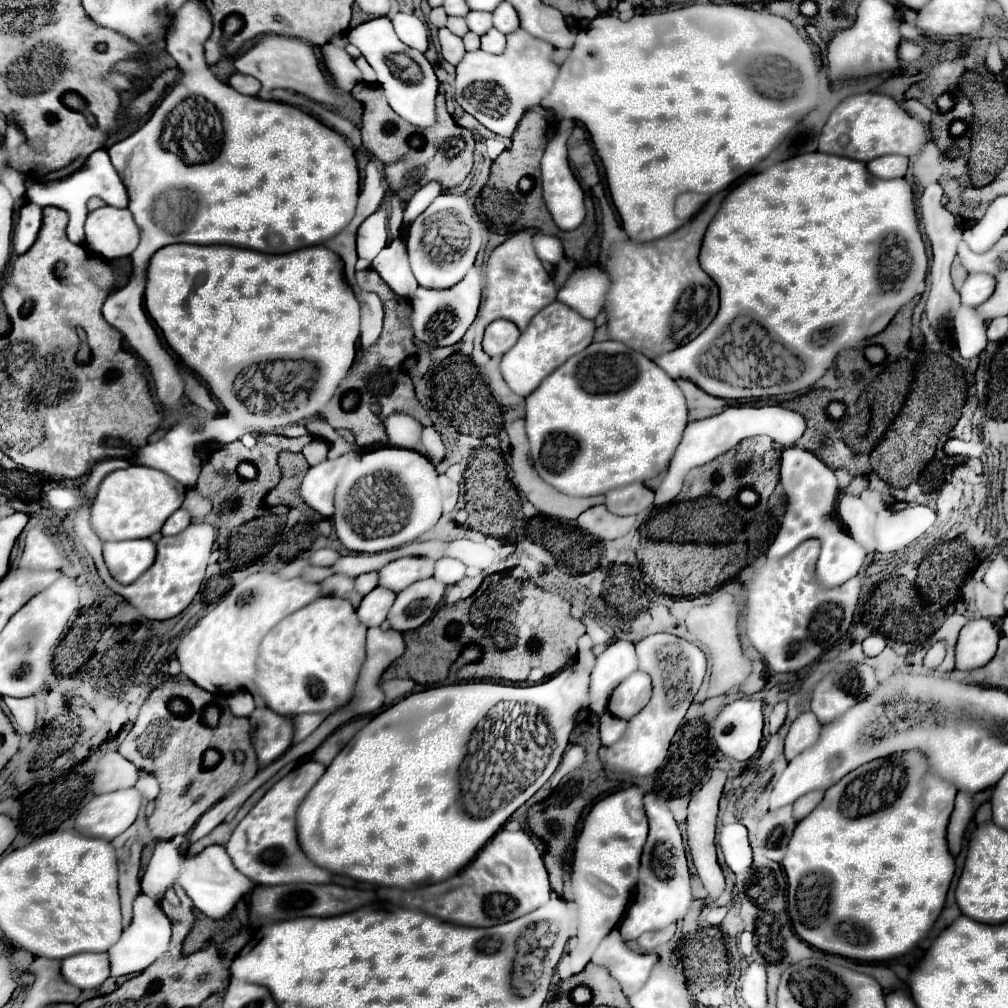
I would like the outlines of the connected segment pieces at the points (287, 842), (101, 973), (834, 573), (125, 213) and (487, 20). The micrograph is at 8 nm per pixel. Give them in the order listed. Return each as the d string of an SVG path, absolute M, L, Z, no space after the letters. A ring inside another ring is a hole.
M303 763L287 777L275 783L263 799L247 813L247 817L235 827L229 843L225 845L233 865L257 885L281 885L281 883L331 883L331 873L315 865L301 849L297 839L295 817L297 809L311 791L311 787L325 773L321 763Z
M81 953L63 959L61 973L67 983L79 989L99 987L109 977L109 955L107 953Z
M835 531L829 539L821 539L821 555L817 561L817 577L827 587L837 587L855 577L865 565L867 551L849 537L839 537Z
M101 207L85 221L85 247L105 259L129 257L139 245L139 227L129 209Z
M471 11L467 17L467 25L471 31L477 35L485 35L493 27L493 15L491 13L481 13L481 11Z

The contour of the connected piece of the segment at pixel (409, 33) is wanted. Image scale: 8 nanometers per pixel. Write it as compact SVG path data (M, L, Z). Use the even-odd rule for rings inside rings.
M397 13L393 17L393 25L405 45L423 53L429 49L429 29L419 17L415 17L413 13Z

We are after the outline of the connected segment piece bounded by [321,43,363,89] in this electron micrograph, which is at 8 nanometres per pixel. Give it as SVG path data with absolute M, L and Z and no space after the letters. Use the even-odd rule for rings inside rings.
M327 43L321 47L321 53L323 53L325 67L337 85L345 85L345 89L353 89L357 83L363 81L361 71L357 69L355 61L347 55L347 51Z

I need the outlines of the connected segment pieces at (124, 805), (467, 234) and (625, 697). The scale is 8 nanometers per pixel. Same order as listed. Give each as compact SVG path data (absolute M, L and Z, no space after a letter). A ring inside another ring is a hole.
M135 787L97 795L79 811L75 829L87 837L103 837L111 841L133 825L141 801L143 797Z
M441 193L431 207L411 223L407 233L407 251L419 285L429 289L447 289L465 277L481 247L479 223L481 219L475 215L469 199L453 193Z
M633 673L629 675L611 695L609 699L609 713L617 715L619 719L631 719L649 703L653 695L651 677L647 673Z

